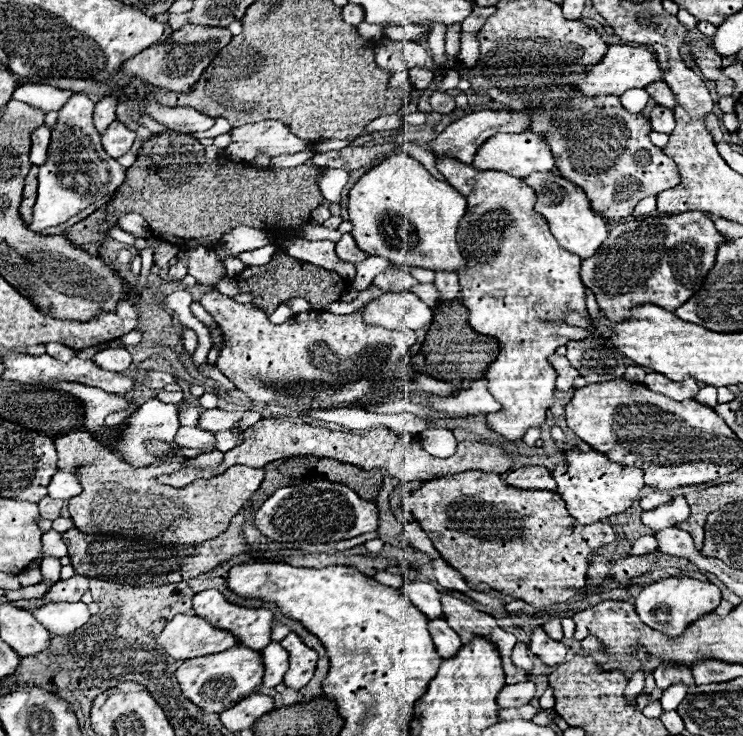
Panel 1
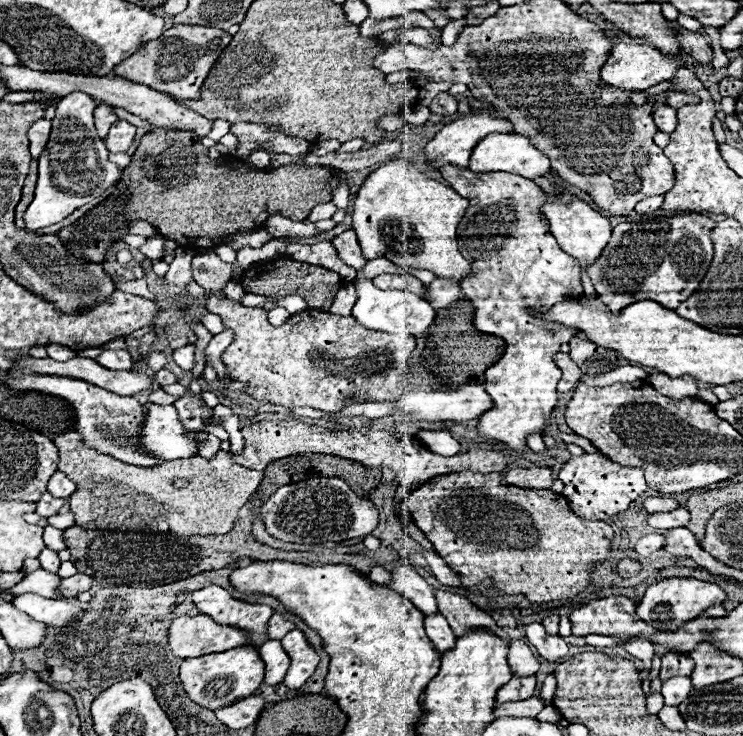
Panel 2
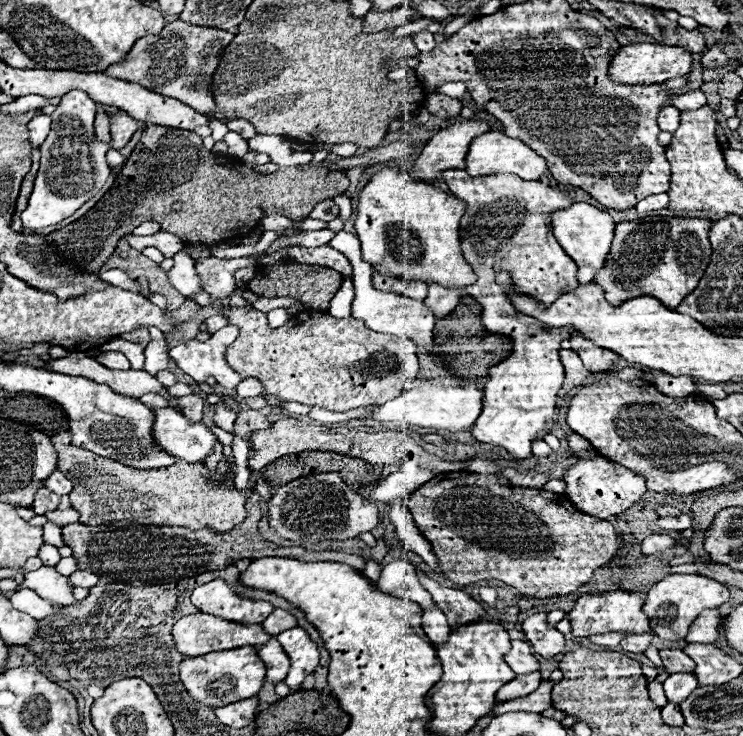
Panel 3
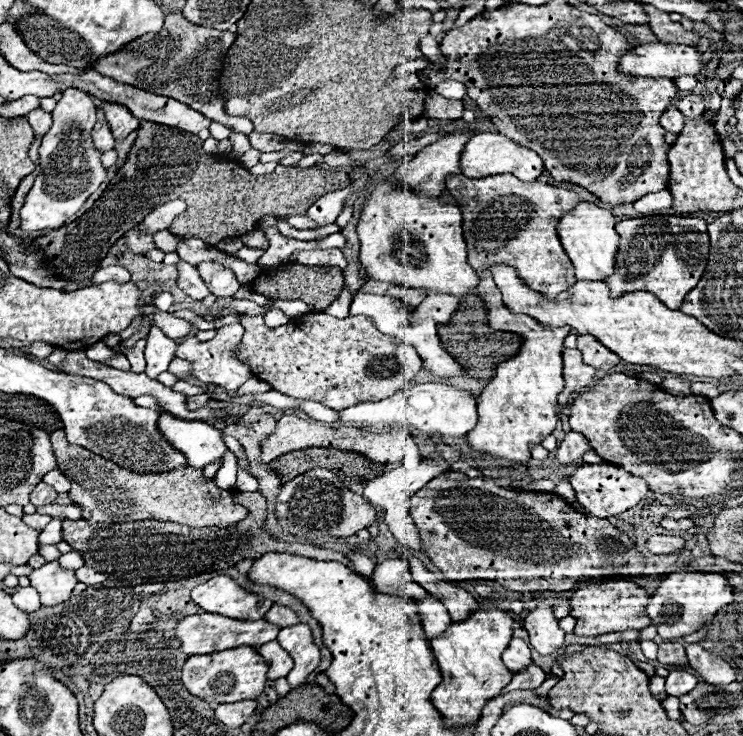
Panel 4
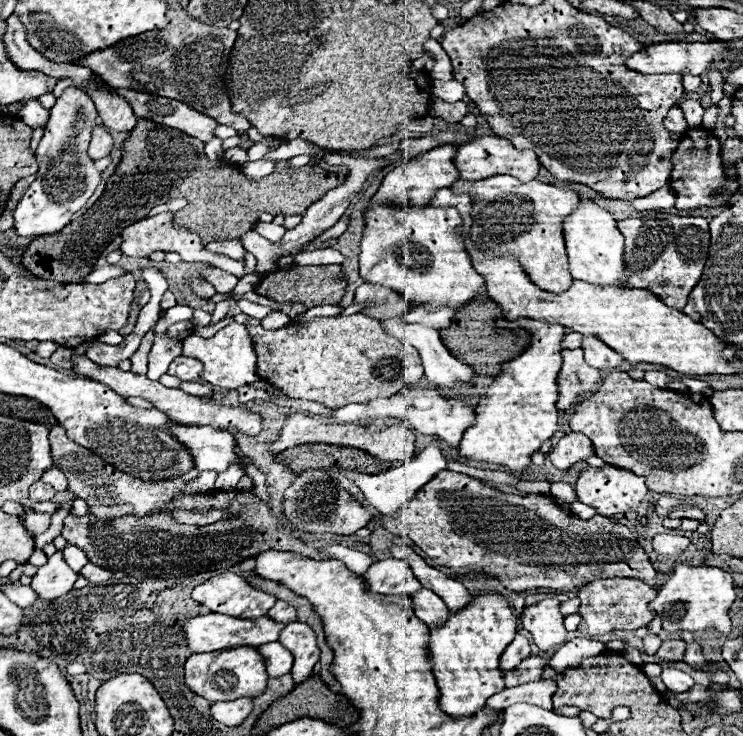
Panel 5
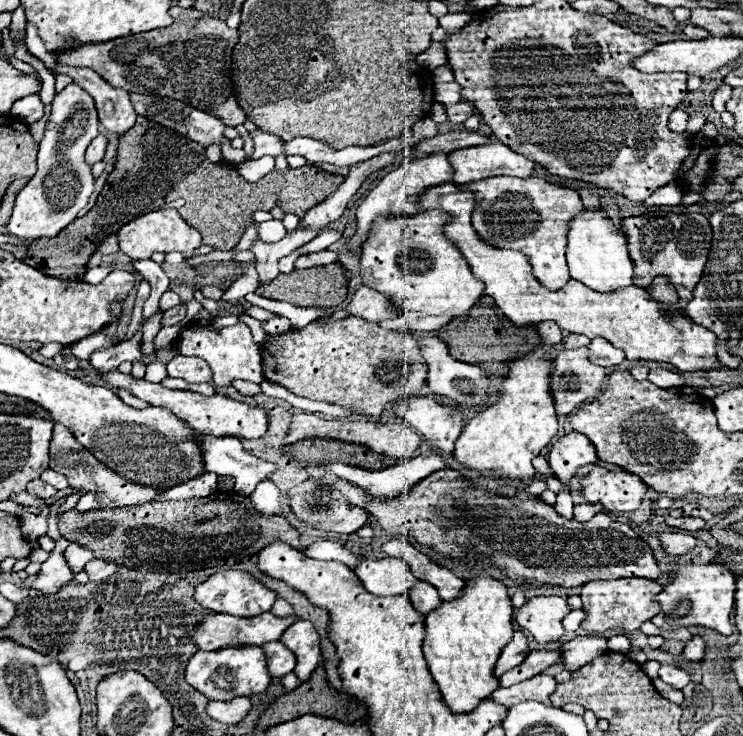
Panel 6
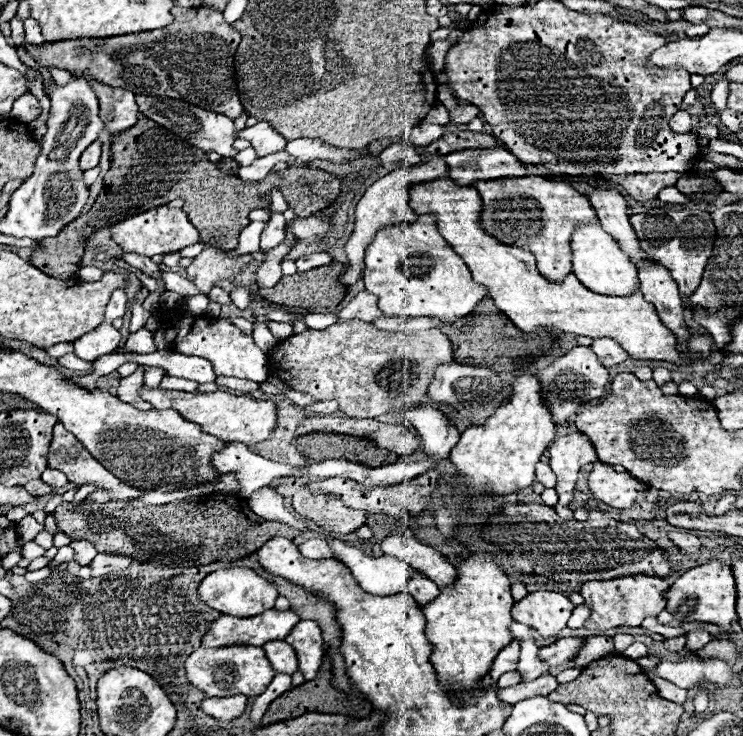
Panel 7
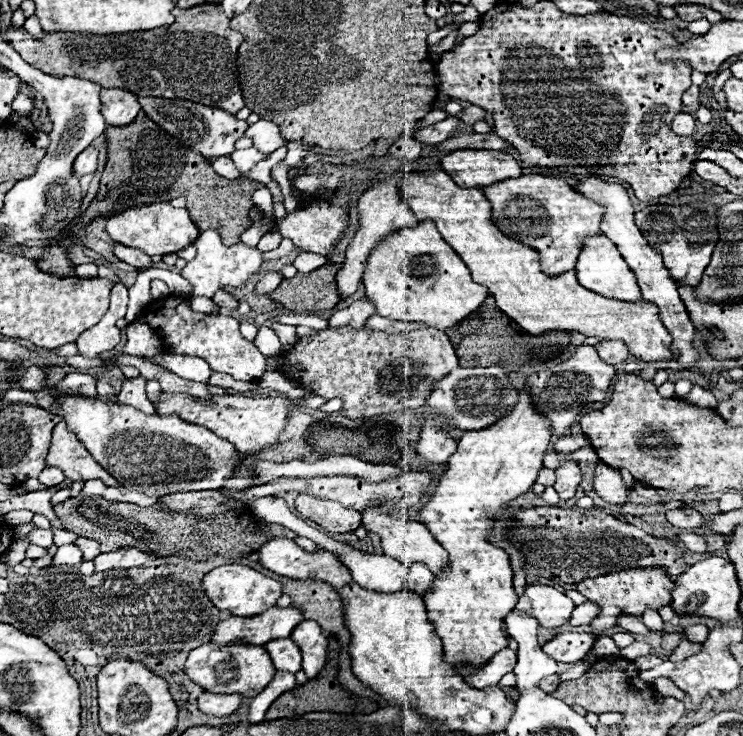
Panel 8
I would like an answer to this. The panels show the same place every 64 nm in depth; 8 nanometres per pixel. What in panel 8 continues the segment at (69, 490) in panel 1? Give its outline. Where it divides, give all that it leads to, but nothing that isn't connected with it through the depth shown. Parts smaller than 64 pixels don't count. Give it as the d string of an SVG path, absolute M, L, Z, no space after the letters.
M44 468L44 472L38 476L38 480L46 486L56 486L64 482L64 474L60 468Z

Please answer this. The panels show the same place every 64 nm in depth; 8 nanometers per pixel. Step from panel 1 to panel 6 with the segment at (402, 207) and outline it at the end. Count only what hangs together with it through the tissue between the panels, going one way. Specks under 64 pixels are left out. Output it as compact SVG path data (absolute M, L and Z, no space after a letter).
M426 210L410 218L376 220L360 254L360 276L364 286L388 296L400 312L450 314L452 318L468 310L484 296L484 284L474 278L458 248L444 236L442 226L450 220L446 212Z

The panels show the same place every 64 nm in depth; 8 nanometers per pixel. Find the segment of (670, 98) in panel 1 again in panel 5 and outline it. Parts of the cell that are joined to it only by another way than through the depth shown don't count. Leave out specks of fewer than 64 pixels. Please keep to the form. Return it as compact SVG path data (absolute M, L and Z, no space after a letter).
M687 99L678 103L678 106L684 113L688 127L702 126L702 119L705 109L700 102L695 99Z

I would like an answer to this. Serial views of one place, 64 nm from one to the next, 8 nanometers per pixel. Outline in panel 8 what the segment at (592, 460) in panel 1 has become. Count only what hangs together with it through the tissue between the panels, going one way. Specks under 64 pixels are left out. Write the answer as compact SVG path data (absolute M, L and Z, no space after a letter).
M598 464L596 466L596 480L594 480L594 490L598 496L610 504L624 504L628 500L630 488L622 482L622 476L618 470Z

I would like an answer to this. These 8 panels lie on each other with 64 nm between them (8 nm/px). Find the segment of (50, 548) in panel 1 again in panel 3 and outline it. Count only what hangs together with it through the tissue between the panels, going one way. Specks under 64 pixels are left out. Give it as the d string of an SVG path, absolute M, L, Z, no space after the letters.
M46 522L46 524L44 524L44 542L46 542L46 544L52 544L52 546L56 546L56 548L64 546L60 530L62 530L62 528L60 528L58 524L54 524L54 522Z

